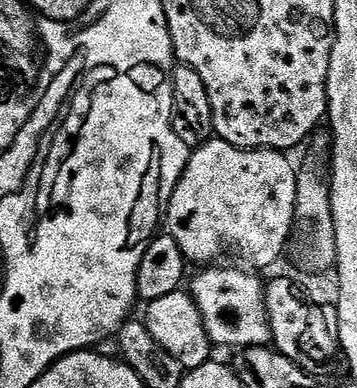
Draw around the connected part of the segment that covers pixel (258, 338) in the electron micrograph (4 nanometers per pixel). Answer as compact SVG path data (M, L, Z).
M209 266L193 280L191 295L203 314L203 326L218 349L264 348L270 343L269 319L265 309L265 284L252 271Z

